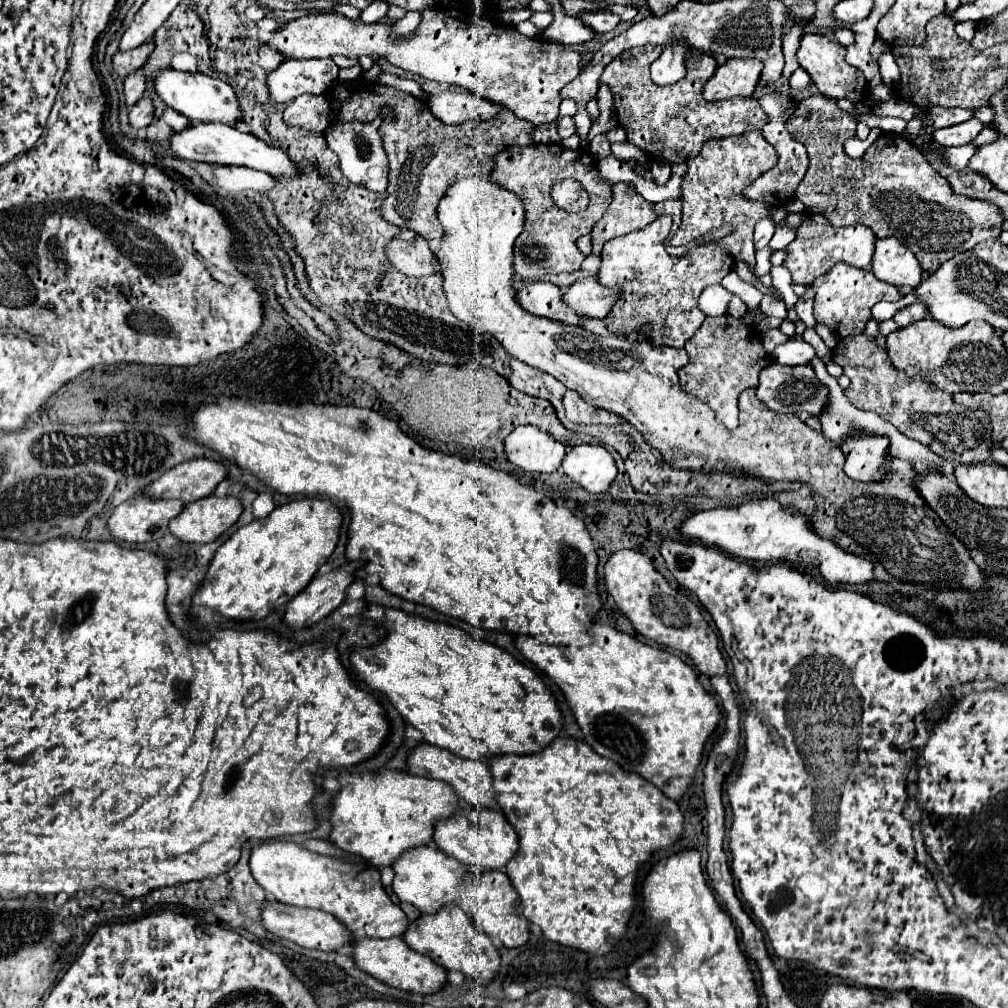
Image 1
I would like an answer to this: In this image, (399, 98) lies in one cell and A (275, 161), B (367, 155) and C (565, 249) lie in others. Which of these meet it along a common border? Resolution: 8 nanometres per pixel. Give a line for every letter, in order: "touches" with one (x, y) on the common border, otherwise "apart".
A: apart
B: touches (386, 155)
C: touches (503, 151)

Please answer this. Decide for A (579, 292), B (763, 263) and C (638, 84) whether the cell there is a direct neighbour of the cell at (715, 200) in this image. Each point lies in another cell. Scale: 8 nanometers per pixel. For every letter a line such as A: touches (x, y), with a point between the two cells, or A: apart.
A: apart
B: touches (755, 261)
C: touches (721, 138)

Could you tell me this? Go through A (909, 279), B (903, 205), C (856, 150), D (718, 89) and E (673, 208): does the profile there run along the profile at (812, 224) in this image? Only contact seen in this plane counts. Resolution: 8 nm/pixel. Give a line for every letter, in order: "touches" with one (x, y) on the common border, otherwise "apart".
A: touches (873, 253)
B: touches (845, 225)
C: apart
D: apart
E: apart

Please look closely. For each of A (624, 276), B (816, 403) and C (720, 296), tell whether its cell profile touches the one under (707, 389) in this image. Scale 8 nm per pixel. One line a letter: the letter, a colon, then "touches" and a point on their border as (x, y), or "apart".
A: touches (695, 333)
B: touches (760, 372)
C: touches (717, 315)

